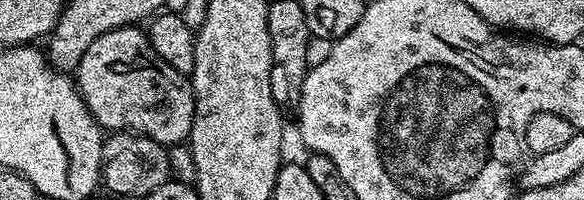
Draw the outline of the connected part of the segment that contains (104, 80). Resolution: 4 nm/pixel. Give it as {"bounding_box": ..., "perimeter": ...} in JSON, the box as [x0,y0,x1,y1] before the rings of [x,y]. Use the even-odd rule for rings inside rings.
{"bounding_box":[73,27,195,146],"perimeter":[[[142,27],[118,28],[109,34],[101,34],[101,38],[97,38],[93,46],[85,50],[73,79],[100,129],[112,133],[124,130],[138,132],[140,136],[153,138],[153,142],[164,146],[182,145],[191,135],[195,117],[195,89],[184,73],[173,70],[173,66],[169,66],[169,62],[165,62],[165,58],[153,50]]]}

